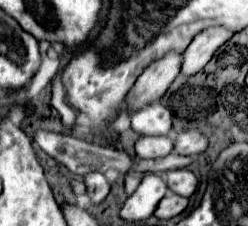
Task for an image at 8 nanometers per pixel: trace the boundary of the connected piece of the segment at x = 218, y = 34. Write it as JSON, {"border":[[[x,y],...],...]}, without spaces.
{"border":[[[214,26],[208,30],[202,30],[196,34],[194,42],[184,50],[184,62],[182,62],[182,74],[196,74],[202,70],[208,60],[214,56],[214,52],[228,40],[232,38],[232,30],[224,26]]]}

